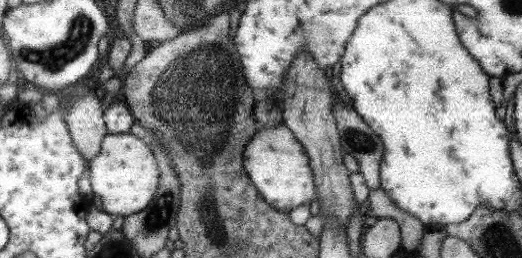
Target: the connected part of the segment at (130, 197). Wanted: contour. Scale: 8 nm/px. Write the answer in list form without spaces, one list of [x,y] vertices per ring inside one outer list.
[[[131,133],[107,135],[102,153],[90,161],[93,193],[102,199],[104,210],[129,216],[147,208],[159,188],[159,166],[155,154],[142,139]]]

